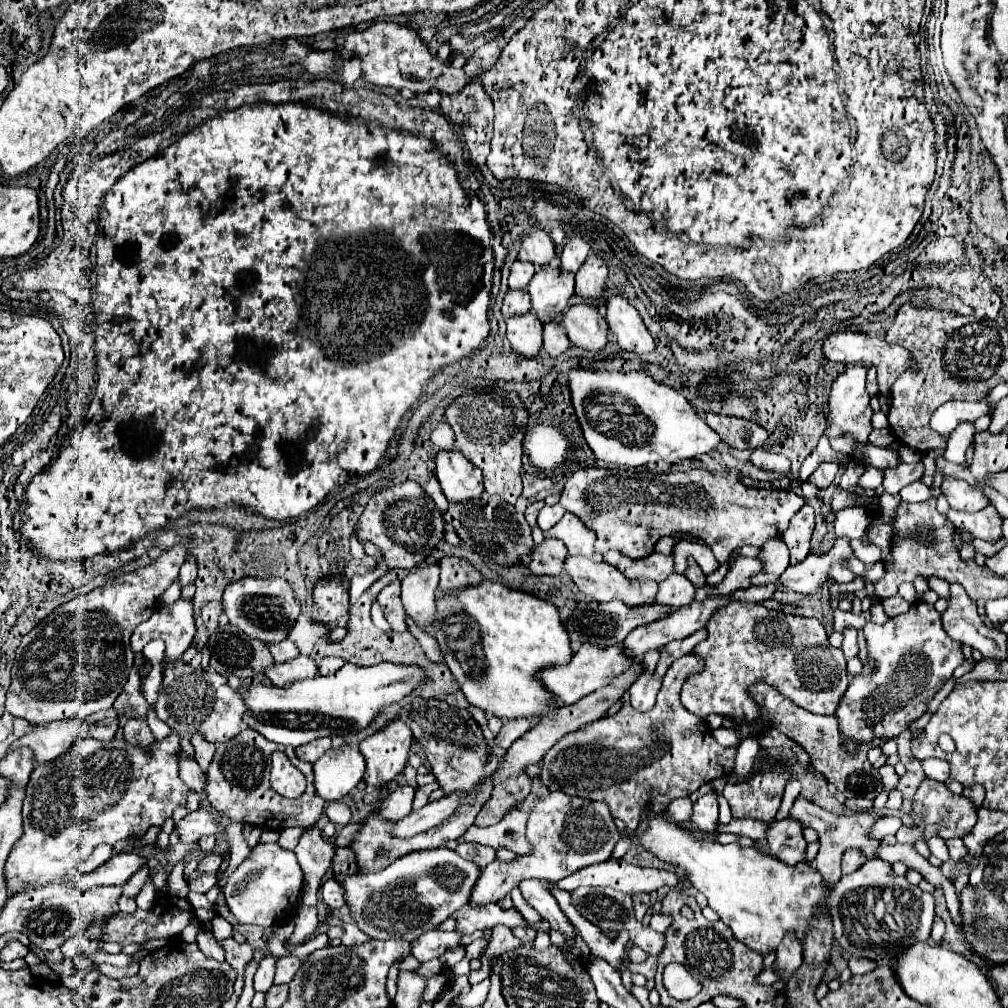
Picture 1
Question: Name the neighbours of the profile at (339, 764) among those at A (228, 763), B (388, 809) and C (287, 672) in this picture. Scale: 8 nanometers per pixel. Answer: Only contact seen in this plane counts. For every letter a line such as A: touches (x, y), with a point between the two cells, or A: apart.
A: touches (315, 787)
B: apart
C: apart

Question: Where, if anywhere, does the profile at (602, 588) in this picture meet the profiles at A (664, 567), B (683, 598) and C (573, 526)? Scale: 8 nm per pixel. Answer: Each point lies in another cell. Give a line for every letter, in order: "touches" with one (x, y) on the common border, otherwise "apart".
A: touches (627, 576)
B: touches (657, 592)
C: touches (579, 555)

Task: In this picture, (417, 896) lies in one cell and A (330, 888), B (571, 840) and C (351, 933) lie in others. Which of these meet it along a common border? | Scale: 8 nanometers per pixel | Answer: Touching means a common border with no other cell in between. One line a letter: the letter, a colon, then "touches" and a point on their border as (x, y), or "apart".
A: touches (342, 889)
B: touches (474, 885)
C: touches (363, 931)

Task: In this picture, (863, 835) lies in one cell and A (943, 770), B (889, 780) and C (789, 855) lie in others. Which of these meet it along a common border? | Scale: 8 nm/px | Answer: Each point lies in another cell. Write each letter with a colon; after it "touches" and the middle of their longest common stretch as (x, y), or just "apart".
A: apart
B: apart
C: touches (796, 821)

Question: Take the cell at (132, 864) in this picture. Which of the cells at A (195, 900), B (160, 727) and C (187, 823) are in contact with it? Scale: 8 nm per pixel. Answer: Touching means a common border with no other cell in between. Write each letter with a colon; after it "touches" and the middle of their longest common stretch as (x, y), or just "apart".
A: apart
B: apart
C: apart

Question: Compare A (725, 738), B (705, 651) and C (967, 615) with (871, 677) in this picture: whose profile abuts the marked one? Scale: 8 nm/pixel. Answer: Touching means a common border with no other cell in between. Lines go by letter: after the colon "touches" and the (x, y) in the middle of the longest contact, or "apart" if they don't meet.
A: apart
B: touches (842, 696)
C: touches (948, 632)

